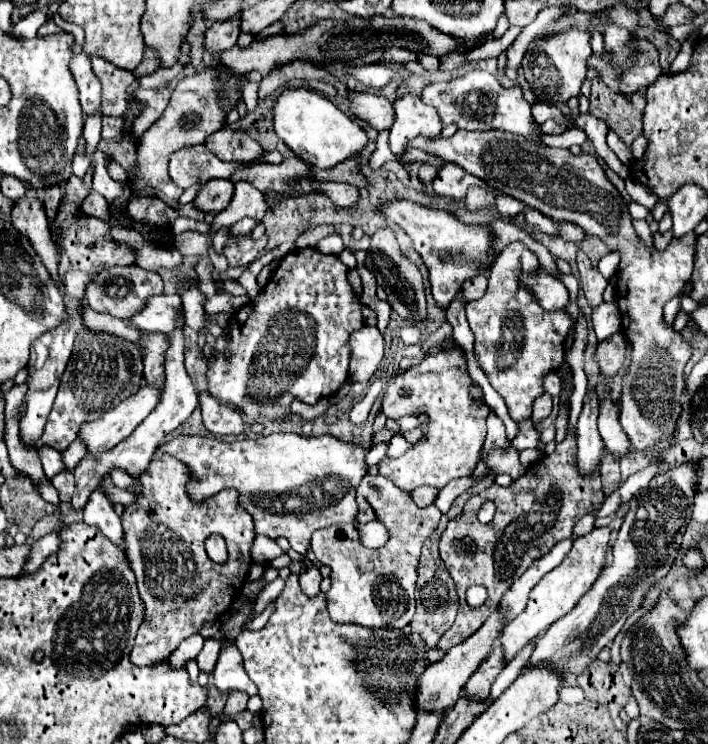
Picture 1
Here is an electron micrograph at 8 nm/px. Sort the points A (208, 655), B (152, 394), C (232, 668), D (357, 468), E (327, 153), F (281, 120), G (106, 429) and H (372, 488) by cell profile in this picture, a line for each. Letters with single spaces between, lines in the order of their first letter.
A
B G
C
D
E F
H

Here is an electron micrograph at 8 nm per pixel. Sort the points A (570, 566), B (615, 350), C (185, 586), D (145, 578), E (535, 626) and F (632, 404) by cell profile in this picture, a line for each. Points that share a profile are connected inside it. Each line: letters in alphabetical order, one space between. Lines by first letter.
A E
B
C D
F

